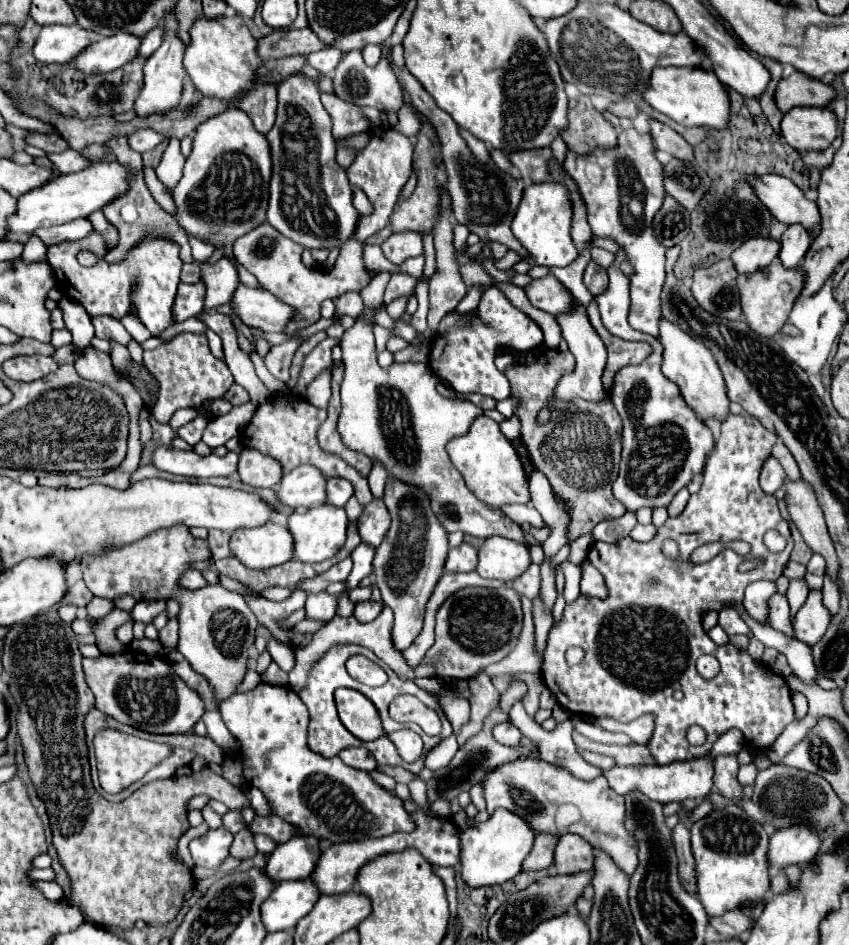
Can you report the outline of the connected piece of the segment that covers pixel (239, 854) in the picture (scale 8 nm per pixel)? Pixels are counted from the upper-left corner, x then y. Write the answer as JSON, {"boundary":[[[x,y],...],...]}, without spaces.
{"boundary":[[[248,828],[240,830],[236,836],[234,836],[234,842],[230,846],[230,856],[238,858],[238,860],[248,860],[256,854],[256,846],[254,846],[254,836],[252,832],[248,832]]]}

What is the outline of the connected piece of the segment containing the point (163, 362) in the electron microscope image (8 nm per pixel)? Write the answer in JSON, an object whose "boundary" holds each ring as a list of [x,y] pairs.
{"boundary":[[[180,332],[172,340],[160,344],[154,350],[144,352],[144,366],[154,374],[160,384],[160,396],[152,410],[152,416],[160,424],[168,424],[172,414],[180,408],[200,406],[206,398],[220,398],[233,384],[233,376],[224,360],[210,352],[204,334]]]}

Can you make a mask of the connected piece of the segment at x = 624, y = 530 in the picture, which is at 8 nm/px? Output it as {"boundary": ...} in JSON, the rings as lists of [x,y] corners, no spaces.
{"boundary":[[[626,512],[624,516],[616,518],[616,520],[606,520],[602,524],[598,524],[592,534],[594,534],[594,540],[604,540],[604,542],[614,542],[614,540],[620,540],[624,536],[630,534],[630,530],[638,524],[636,520],[636,512]]]}

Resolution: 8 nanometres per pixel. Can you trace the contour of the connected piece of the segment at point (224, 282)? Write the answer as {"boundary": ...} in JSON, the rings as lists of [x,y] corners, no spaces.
{"boundary":[[[220,258],[212,266],[200,266],[202,268],[202,280],[206,282],[206,298],[204,308],[214,310],[220,304],[228,304],[232,294],[236,292],[240,278],[236,260],[232,258]]]}

